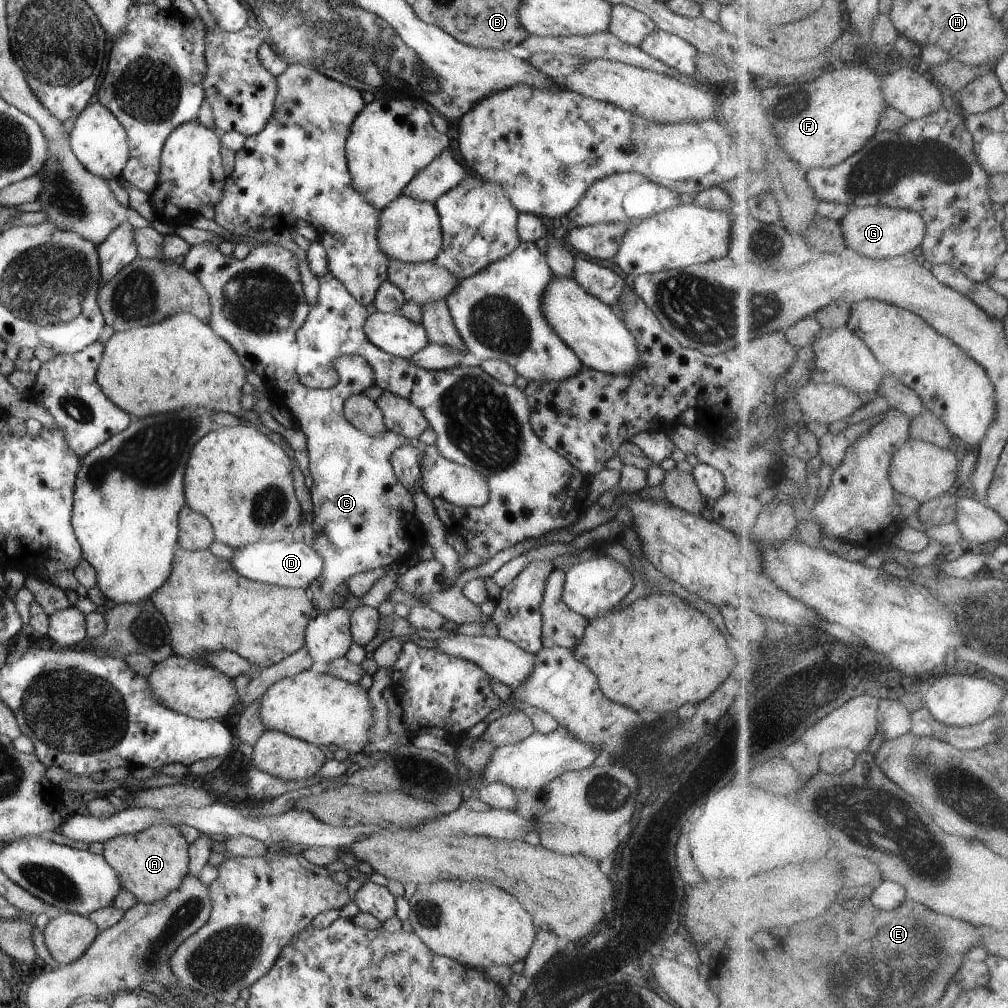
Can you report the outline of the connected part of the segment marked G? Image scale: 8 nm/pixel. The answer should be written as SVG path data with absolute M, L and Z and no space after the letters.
M884 205L855 207L841 223L849 251L874 259L910 256L916 248L923 247L928 235L927 221L920 212Z

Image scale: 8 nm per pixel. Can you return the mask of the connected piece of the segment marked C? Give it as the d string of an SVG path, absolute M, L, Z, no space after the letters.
M198 244L192 245L192 248L188 250L188 254L186 254L184 263L181 266L184 266L188 272L192 272L192 274L194 274L194 276L200 280L200 283L202 286L204 286L204 290L206 290L206 292L208 292L208 296L210 296L212 306L212 316L210 316L210 322L208 323L210 328L212 328L212 330L214 330L214 332L216 332L220 338L224 338L224 340L228 342L229 346L232 346L232 350L238 354L240 362L242 362L242 365L247 372L256 373L258 376L260 376L262 381L267 381L267 386L269 388L272 388L274 391L278 390L278 392L282 394L282 402L284 402L283 406L286 406L286 409L290 412L294 426L301 430L304 433L304 436L306 436L306 453L308 453L308 458L310 460L310 476L314 481L314 485L310 489L310 496L313 504L312 528L315 533L314 539L312 540L312 550L314 550L314 552L316 552L316 554L318 554L323 561L320 576L318 576L318 578L314 578L314 582L308 586L308 589L312 591L312 602L314 608L316 608L319 613L328 612L330 610L334 610L334 608L342 608L354 603L354 597L352 596L350 588L347 585L347 580L351 576L361 572L374 570L379 567L386 568L389 565L396 564L396 562L399 561L402 562L403 560L412 560L412 558L415 557L416 552L418 552L418 550L420 550L420 548L426 544L424 530L421 527L418 516L415 514L416 504L414 504L414 498L412 498L410 495L409 490L406 490L406 488L400 484L391 464L392 452L394 452L394 450L398 450L400 446L414 446L414 450L418 450L418 452L422 452L422 454L424 454L420 460L422 460L423 467L426 468L425 486L426 494L428 496L442 497L446 501L450 502L450 504L456 505L458 508L480 507L488 502L488 483L484 476L479 474L476 470L466 467L465 465L460 465L459 463L445 460L444 456L442 456L442 452L440 452L435 445L424 444L424 442L420 442L420 440L417 439L410 440L388 430L386 430L382 436L368 436L366 432L362 432L362 430L354 428L354 426L352 426L352 424L346 420L344 417L344 404L346 403L346 400L351 398L353 395L360 395L361 393L364 393L366 389L374 386L374 370L372 370L372 366L370 366L370 364L368 364L368 362L366 362L362 356L342 355L334 361L333 365L340 377L340 382L333 388L328 390L314 390L312 388L307 388L304 386L304 384L301 384L295 372L299 353L299 346L296 342L295 335L296 332L298 332L298 328L300 328L300 326L302 326L302 324L304 324L304 322L306 322L308 319L310 306L306 301L306 296L304 295L300 276L302 271L299 270L298 258L296 258L296 254L292 253L292 250L282 248L282 246L274 244L262 244L252 248L252 251L250 254L248 254L248 256L246 256L246 258L244 258L244 260L236 260L232 256L224 256L224 254L222 254L219 248L214 246L214 244Z

